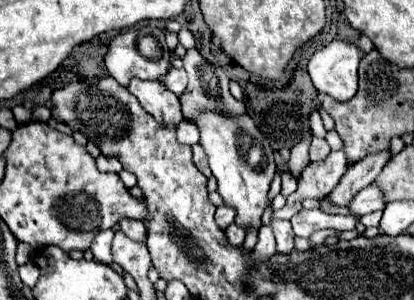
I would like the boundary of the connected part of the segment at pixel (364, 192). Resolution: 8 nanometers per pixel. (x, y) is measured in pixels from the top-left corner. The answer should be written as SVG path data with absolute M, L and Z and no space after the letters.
M369 185L367 189L361 189L355 199L351 201L349 209L353 211L353 215L361 217L365 213L371 211L383 211L385 209L385 201L383 201L383 191L379 189L379 185Z

